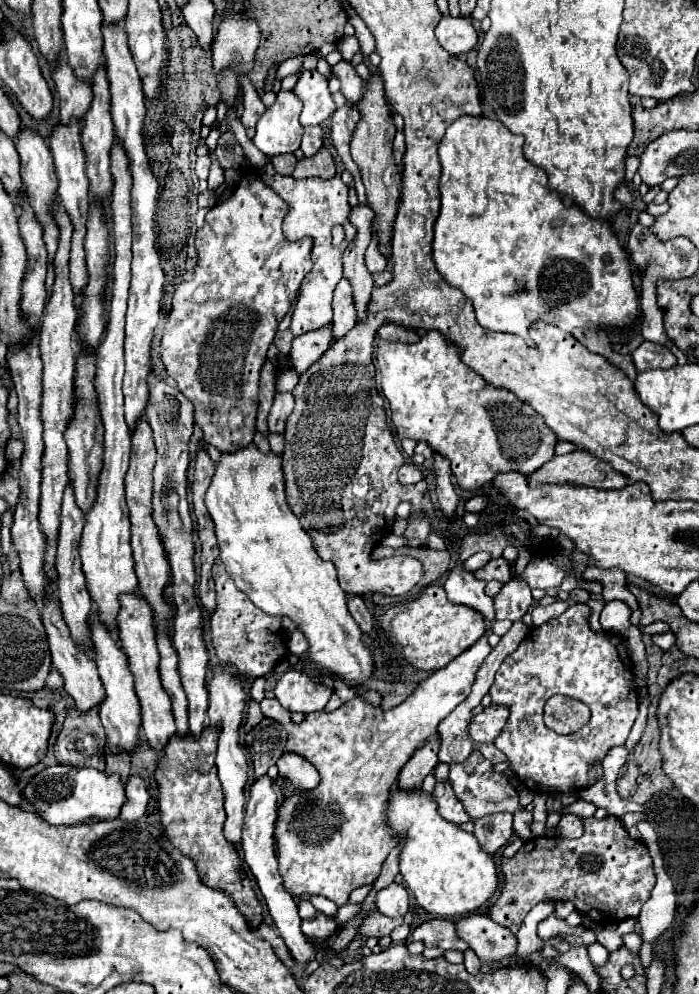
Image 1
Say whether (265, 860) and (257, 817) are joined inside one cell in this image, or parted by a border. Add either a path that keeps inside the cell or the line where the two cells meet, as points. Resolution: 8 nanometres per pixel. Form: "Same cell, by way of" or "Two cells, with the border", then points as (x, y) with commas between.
Same cell, by way of (267, 853)

